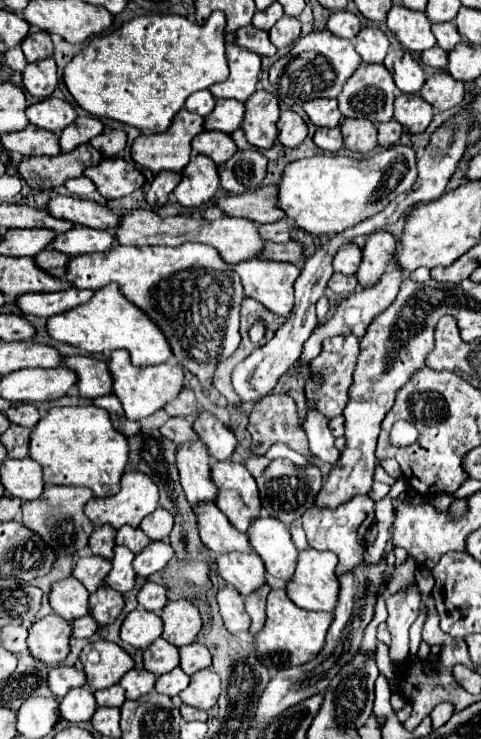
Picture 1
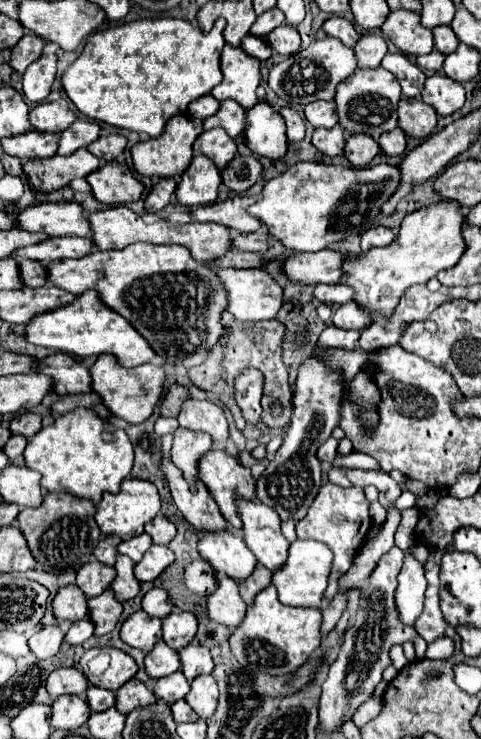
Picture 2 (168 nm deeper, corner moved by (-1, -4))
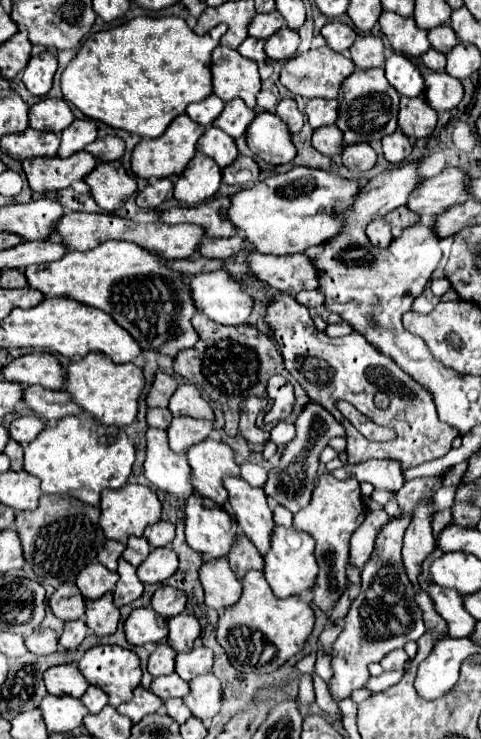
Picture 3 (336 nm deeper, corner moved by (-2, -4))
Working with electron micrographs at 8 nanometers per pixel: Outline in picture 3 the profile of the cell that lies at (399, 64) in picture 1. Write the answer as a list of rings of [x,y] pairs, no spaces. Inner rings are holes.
[[[395,52],[385,60],[385,74],[387,74],[387,80],[391,82],[391,86],[395,86],[401,96],[417,98],[425,90],[419,68],[403,54]]]

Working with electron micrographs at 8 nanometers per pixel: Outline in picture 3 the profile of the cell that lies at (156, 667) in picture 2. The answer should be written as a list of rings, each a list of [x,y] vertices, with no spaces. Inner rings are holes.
[[[159,644],[157,650],[149,656],[149,664],[147,664],[149,674],[157,678],[175,672],[175,656],[177,652],[169,644]]]

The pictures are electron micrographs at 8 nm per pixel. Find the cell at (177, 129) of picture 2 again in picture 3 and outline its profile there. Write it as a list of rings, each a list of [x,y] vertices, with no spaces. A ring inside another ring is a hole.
[[[187,114],[177,116],[169,128],[163,132],[163,136],[159,138],[145,138],[141,140],[135,148],[133,148],[133,156],[131,156],[131,170],[135,176],[139,178],[177,178],[187,162],[195,156],[195,144],[199,140],[199,136],[205,132],[205,126],[193,122]]]

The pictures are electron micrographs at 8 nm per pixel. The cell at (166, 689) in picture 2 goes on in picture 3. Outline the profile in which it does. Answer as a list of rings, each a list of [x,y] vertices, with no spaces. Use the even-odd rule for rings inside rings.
[[[169,674],[169,676],[159,676],[159,678],[153,678],[151,682],[151,692],[157,694],[161,700],[167,700],[167,698],[173,698],[173,696],[187,696],[189,694],[189,684],[179,678],[179,674]]]

